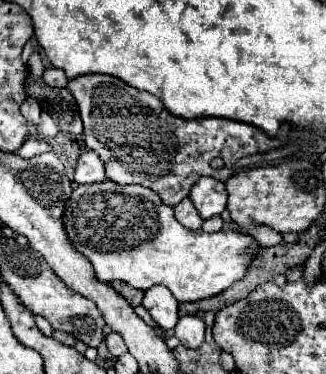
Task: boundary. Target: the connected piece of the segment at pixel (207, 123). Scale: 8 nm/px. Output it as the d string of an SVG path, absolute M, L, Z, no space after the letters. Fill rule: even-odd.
M81 75L71 79L67 89L79 105L85 127L85 147L101 157L107 179L119 185L135 183L149 187L169 207L189 197L199 177L227 181L237 159L279 147L291 133L291 127L283 125L279 135L271 139L261 129L231 119L181 119L171 115L151 93L133 89L111 75ZM215 157L223 159L223 169L209 167L209 161Z

